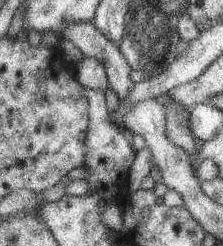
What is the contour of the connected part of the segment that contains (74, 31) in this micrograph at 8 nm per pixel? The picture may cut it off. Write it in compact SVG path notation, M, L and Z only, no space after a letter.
M94 21L66 25L61 30L59 39L62 38L70 40L81 49L84 57L94 57L105 63L112 90L120 102L131 103L129 94L136 84L131 77L133 68L128 64L121 48L108 40Z

